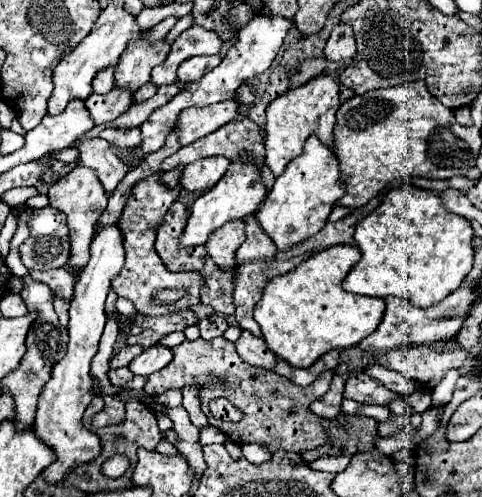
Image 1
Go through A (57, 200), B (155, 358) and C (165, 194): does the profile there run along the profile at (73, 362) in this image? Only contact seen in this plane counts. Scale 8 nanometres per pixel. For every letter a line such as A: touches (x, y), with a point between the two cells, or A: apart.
A: touches (88, 249)
B: apart
C: touches (124, 252)

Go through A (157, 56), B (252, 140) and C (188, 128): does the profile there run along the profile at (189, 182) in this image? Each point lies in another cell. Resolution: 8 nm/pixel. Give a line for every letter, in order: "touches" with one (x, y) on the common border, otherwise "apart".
A: apart
B: touches (209, 156)
C: apart

